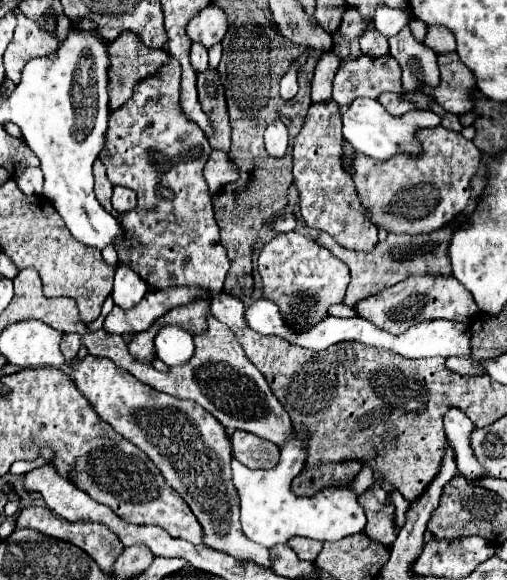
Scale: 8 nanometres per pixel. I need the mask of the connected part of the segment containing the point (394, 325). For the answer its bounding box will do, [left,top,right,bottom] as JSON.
[355,274,479,334]

